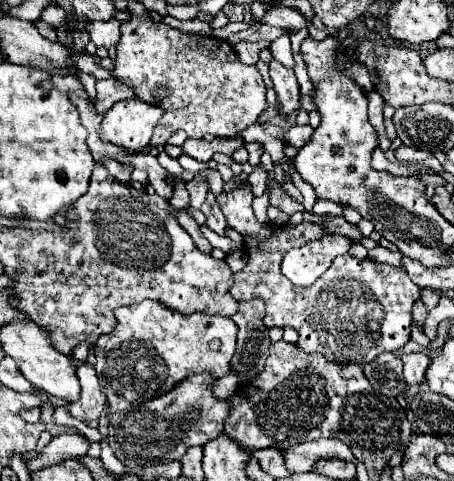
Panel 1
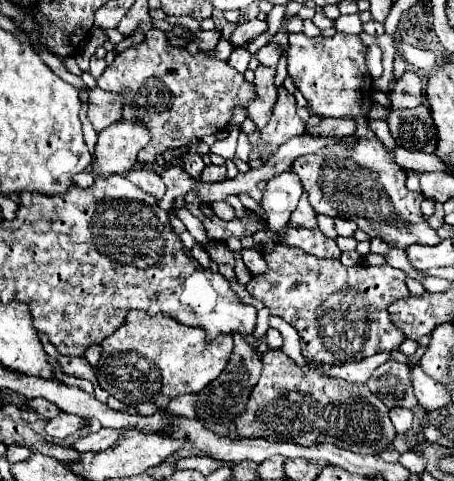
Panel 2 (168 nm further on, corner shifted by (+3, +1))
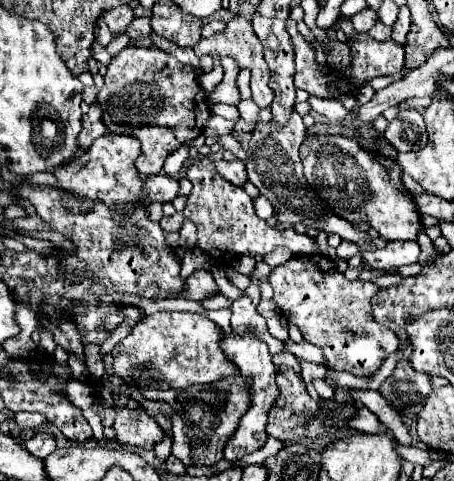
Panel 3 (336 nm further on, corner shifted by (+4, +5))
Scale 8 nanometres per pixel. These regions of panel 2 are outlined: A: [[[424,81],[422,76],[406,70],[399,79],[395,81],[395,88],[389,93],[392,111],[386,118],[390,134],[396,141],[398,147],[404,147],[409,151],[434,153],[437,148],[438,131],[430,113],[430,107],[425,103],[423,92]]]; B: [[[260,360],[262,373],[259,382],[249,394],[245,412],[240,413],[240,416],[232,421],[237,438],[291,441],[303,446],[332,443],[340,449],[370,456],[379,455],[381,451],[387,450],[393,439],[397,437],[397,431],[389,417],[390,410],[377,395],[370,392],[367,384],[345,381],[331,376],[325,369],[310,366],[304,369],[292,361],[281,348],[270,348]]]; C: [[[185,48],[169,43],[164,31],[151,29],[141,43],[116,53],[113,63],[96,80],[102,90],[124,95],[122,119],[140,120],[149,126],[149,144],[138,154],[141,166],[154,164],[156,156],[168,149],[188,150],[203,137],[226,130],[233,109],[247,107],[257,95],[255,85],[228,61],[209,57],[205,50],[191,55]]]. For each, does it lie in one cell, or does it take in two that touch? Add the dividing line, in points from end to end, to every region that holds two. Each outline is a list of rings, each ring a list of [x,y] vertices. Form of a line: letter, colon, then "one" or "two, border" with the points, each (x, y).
A: two, border (424, 103), (413, 107), (392, 109)
B: one
C: one

